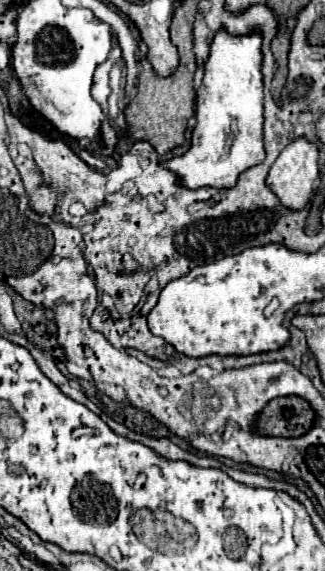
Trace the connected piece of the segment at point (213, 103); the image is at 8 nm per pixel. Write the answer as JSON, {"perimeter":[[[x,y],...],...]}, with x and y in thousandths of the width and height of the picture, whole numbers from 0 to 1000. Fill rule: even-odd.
{"perimeter":[[[677,47],[628,110],[628,138],[603,173],[591,257],[560,275],[535,275],[498,289],[548,303],[554,320],[578,331],[615,331],[628,324],[671,331],[720,327],[732,306],[806,285],[818,271],[806,250],[806,159],[806,61],[794,54],[708,61]]]}

